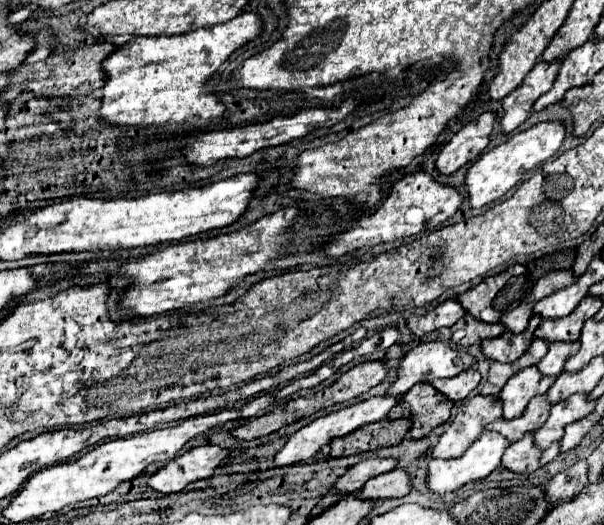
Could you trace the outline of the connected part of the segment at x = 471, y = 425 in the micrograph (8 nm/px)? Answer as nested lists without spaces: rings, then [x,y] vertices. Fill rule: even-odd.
[[[479,394],[461,402],[449,430],[433,448],[433,458],[459,458],[481,436],[483,428],[499,418],[501,402],[497,402],[495,398],[485,398]]]

